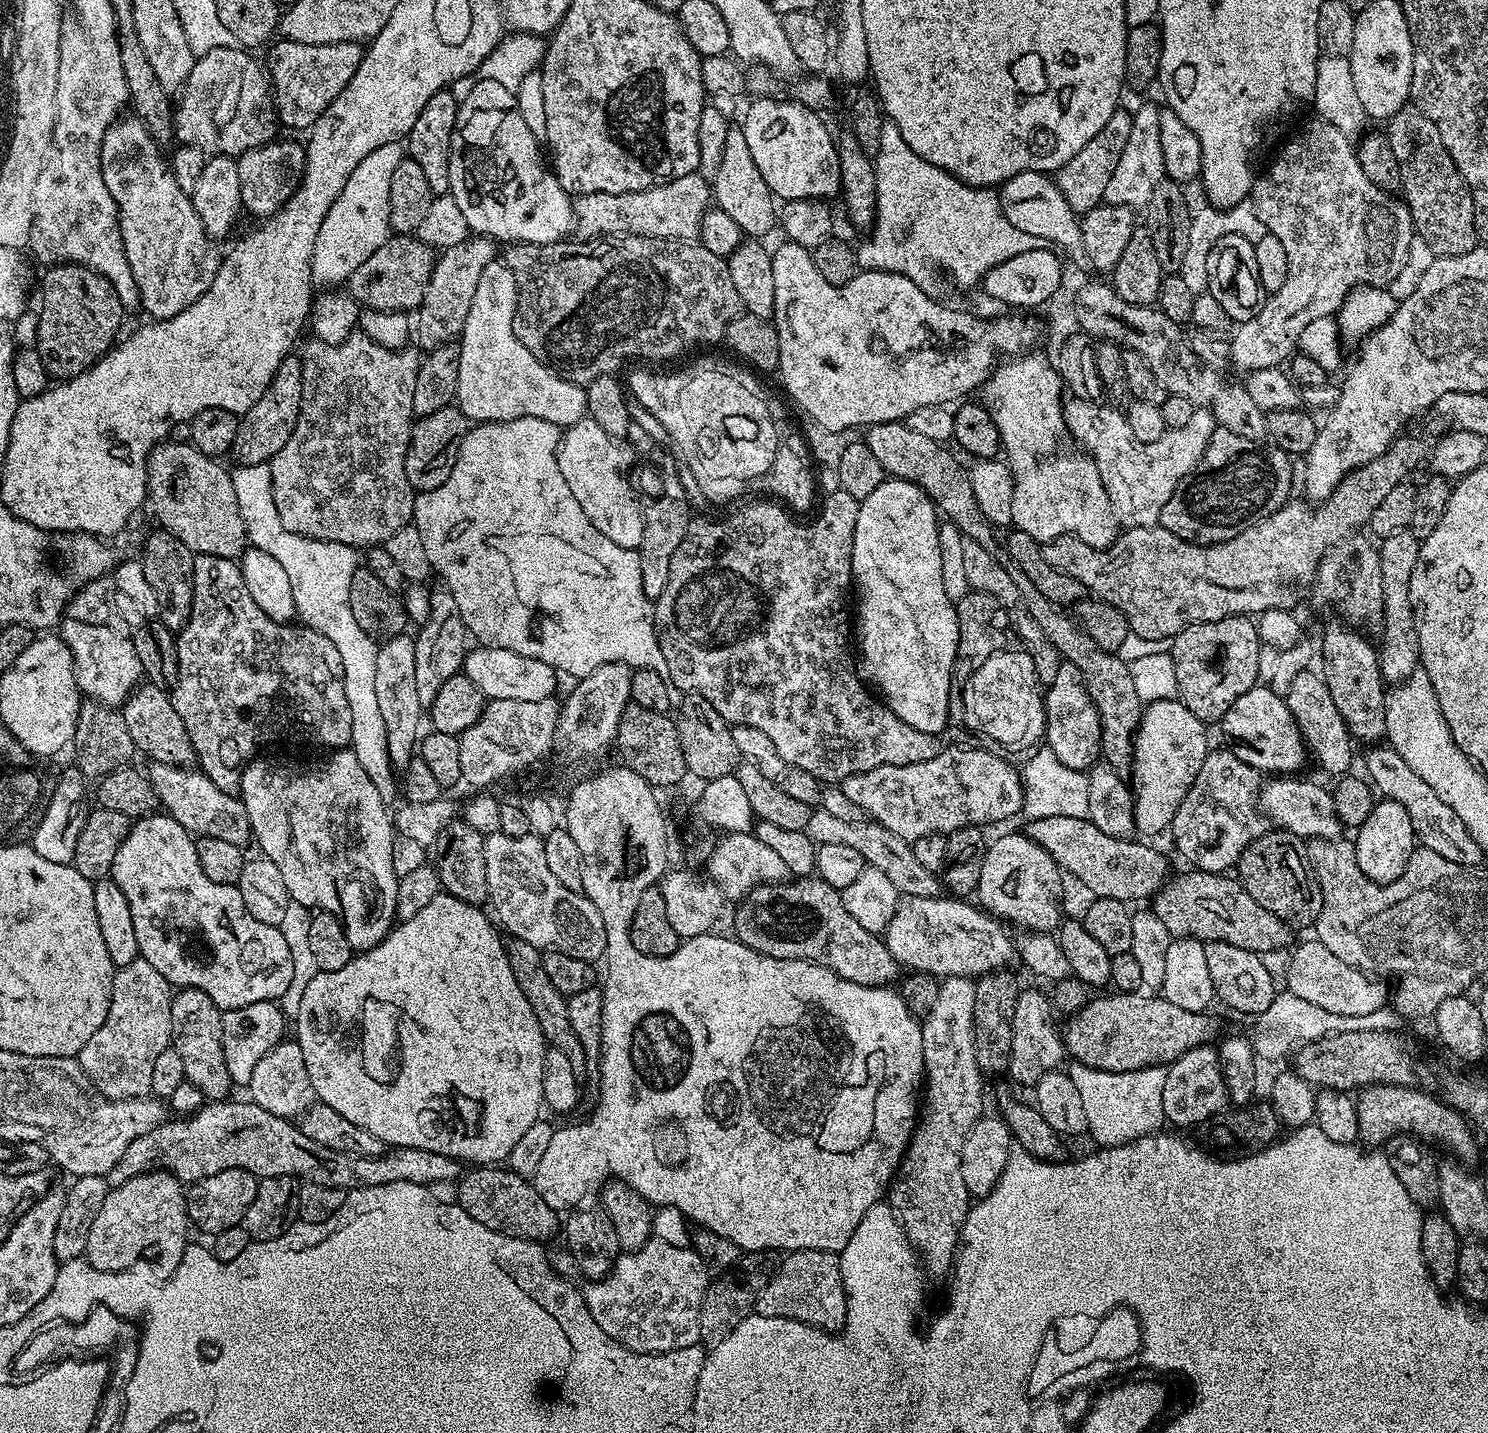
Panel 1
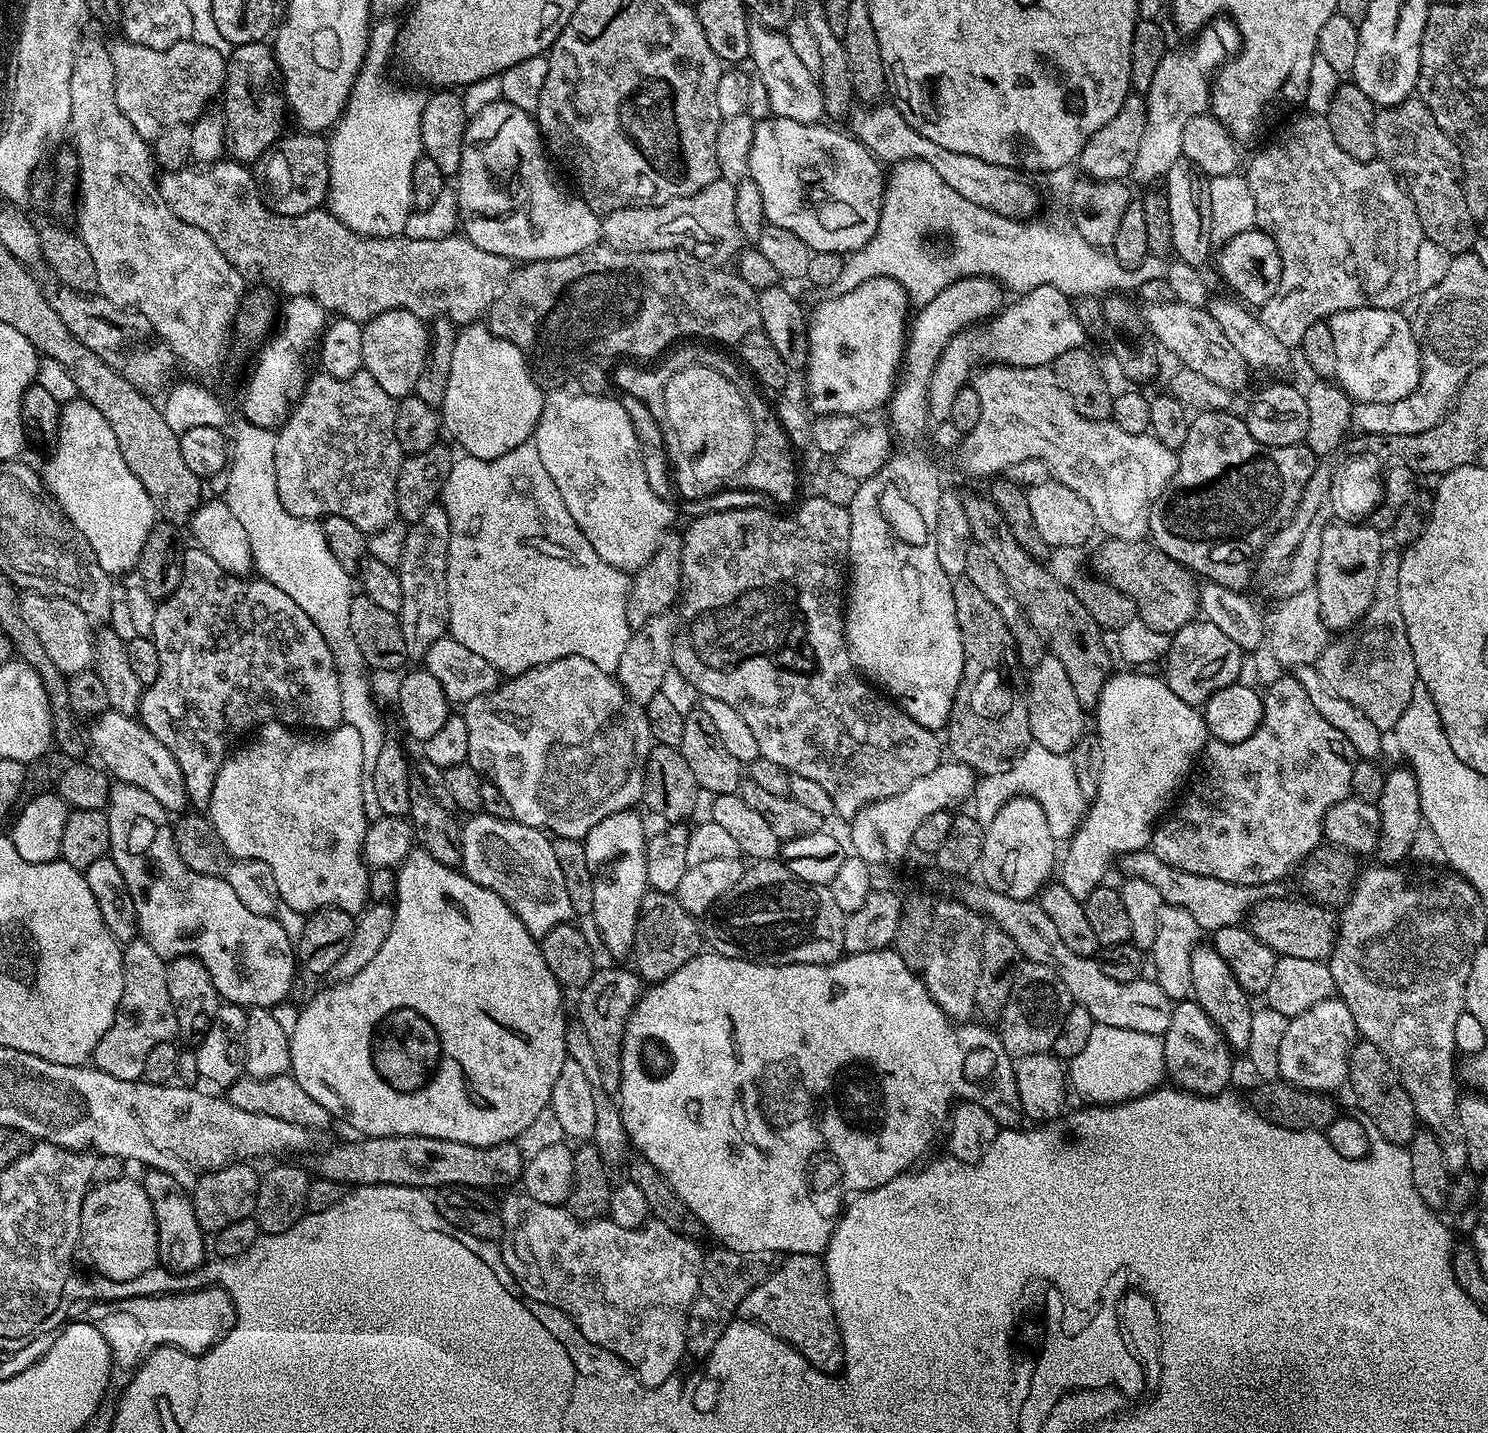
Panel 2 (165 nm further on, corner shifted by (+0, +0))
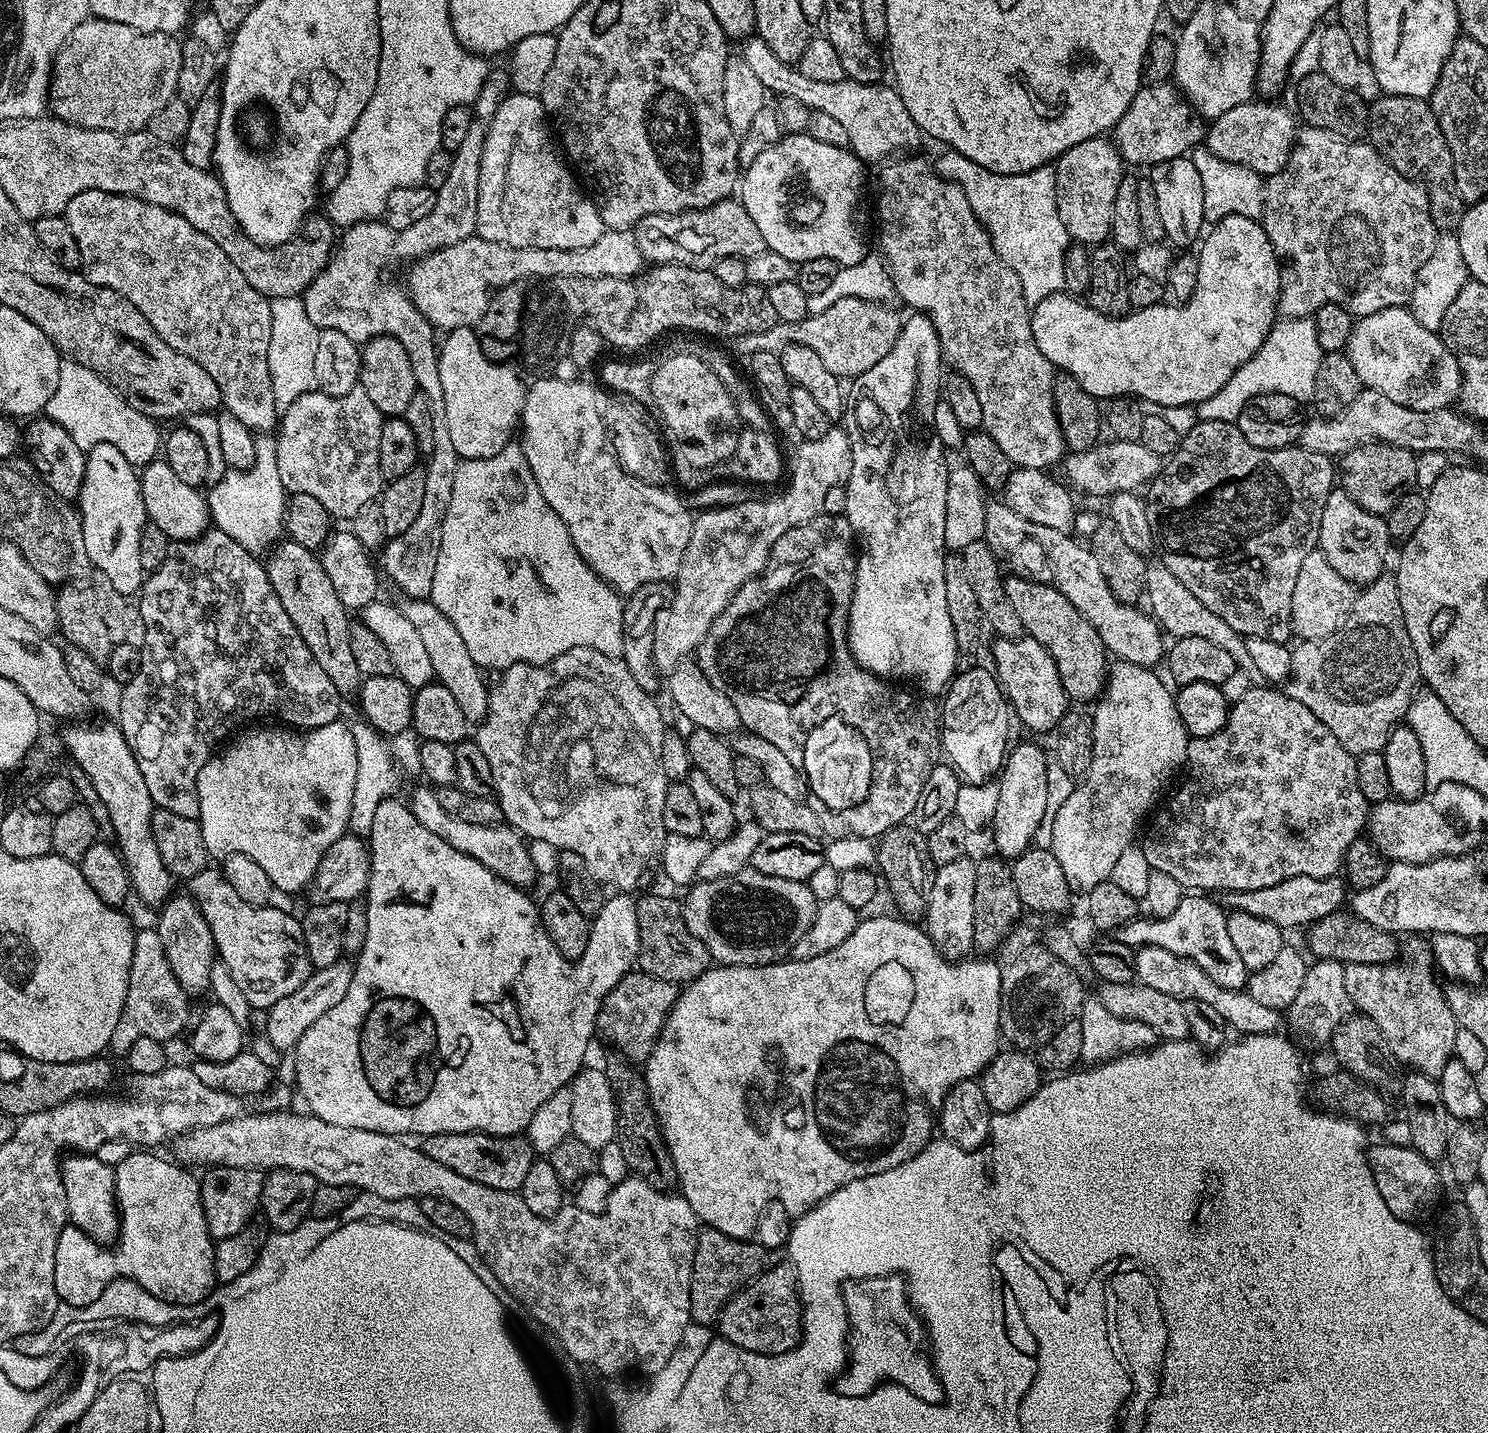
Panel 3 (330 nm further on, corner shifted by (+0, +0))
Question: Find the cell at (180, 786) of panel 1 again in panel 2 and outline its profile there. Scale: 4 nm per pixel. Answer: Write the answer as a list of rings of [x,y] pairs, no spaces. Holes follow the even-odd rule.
[[[109,710],[100,713],[89,724],[92,725],[86,728],[87,743],[91,751],[92,748],[96,751],[103,771],[113,781],[146,790],[146,794],[151,794],[169,814],[183,813],[189,807],[180,763],[170,750],[166,750],[166,746],[162,746],[162,742],[158,742],[158,738],[154,738],[154,734],[150,734],[150,730],[144,728],[139,719]]]

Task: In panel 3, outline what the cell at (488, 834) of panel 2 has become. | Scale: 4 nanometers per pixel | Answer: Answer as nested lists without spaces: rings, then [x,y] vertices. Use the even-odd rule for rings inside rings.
[[[423,787],[413,790],[410,807],[412,816],[418,818],[418,822],[426,826],[426,830],[438,834],[442,842],[450,842],[454,850],[460,850],[462,854],[470,854],[470,858],[482,862],[482,866],[490,869],[499,880],[505,880],[508,884],[516,885],[517,888],[529,887],[528,883],[536,876],[536,864],[532,861],[531,854],[528,853],[527,846],[529,845],[525,837],[504,822],[490,826],[473,826],[470,822],[461,822],[459,818],[450,818],[450,814],[446,814],[446,810],[442,810],[442,805],[438,802],[436,788]]]

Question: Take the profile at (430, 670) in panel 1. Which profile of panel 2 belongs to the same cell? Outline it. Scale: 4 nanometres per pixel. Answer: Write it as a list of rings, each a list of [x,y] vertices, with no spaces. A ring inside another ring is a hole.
[[[439,503],[432,504],[409,527],[406,542],[400,551],[395,570],[402,584],[402,606],[398,613],[404,639],[404,651],[409,657],[423,658],[435,640],[448,632],[448,595],[446,594],[446,566],[450,524],[446,510]]]

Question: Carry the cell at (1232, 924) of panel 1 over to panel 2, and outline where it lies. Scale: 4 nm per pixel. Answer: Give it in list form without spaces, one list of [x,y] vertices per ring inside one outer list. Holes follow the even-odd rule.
[[[1273,898],[1254,905],[1246,920],[1247,927],[1251,928],[1254,938],[1258,938],[1258,942],[1266,942],[1277,957],[1327,961],[1336,945],[1337,913],[1323,904],[1313,904],[1307,898],[1301,901],[1288,899]]]

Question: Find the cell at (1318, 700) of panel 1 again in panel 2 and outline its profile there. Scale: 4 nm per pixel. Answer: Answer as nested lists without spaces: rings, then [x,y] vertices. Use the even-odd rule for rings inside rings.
[[[1280,675],[1284,676],[1278,677],[1268,689],[1263,689],[1262,722],[1258,726],[1258,730],[1254,730],[1254,734],[1250,734],[1250,738],[1246,738],[1246,742],[1227,744],[1221,740],[1209,739],[1208,743],[1204,745],[1203,753],[1198,760],[1198,767],[1190,780],[1192,789],[1188,793],[1186,793],[1187,791],[1183,793],[1184,801],[1180,805],[1178,805],[1179,803],[1175,805],[1176,813],[1172,817],[1169,815],[1163,822],[1157,823],[1152,833],[1150,851],[1158,854],[1158,858],[1162,858],[1162,862],[1166,862],[1170,866],[1178,866],[1178,870],[1190,870],[1190,874],[1206,874],[1206,878],[1222,878],[1222,882],[1274,884],[1283,881],[1285,879],[1283,876],[1292,867],[1295,869],[1297,866],[1303,865],[1304,861],[1312,855],[1312,851],[1320,847],[1324,840],[1326,810],[1330,810],[1330,806],[1334,806],[1338,802],[1349,799],[1352,790],[1350,778],[1354,774],[1354,766],[1358,757],[1354,746],[1350,746],[1346,734],[1342,734],[1342,730],[1337,730],[1335,726],[1330,726],[1330,722],[1326,722],[1326,718],[1322,718],[1322,714],[1318,714],[1314,702],[1310,702],[1309,695],[1306,694],[1306,690],[1302,690],[1302,684],[1296,680],[1295,675]]]

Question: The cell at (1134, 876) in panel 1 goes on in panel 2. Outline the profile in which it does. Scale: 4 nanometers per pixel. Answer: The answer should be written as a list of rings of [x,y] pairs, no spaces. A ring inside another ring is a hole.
[[[1150,850],[1130,852],[1119,857],[1118,865],[1125,877],[1142,878],[1144,882],[1154,882],[1158,894],[1162,894],[1165,904],[1182,906],[1198,922],[1201,930],[1215,934],[1226,926],[1240,924],[1251,913],[1254,905],[1262,900],[1271,900],[1285,895],[1284,884],[1235,884],[1222,882],[1222,878],[1206,878],[1206,874],[1190,874],[1190,870],[1178,870],[1178,866],[1170,866],[1158,858]]]

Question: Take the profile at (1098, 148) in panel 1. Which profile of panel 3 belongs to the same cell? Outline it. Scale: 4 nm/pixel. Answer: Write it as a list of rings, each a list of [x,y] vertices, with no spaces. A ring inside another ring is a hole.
[[[1172,82],[1145,83],[1141,86],[1134,94],[1130,106],[1126,106],[1126,114],[1122,114],[1114,129],[1115,146],[1120,151],[1120,159],[1128,166],[1153,166],[1169,162],[1185,155],[1187,148],[1195,149],[1195,144],[1199,140],[1201,143],[1205,136],[1205,121],[1197,115],[1192,105],[1184,99],[1183,92]]]

